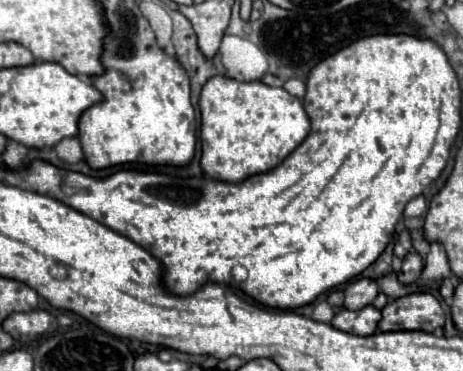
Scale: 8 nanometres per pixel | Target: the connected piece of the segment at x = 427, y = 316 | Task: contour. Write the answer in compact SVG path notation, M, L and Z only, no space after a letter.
M412 293L390 301L382 309L378 331L438 331L444 325L444 311L430 293Z

